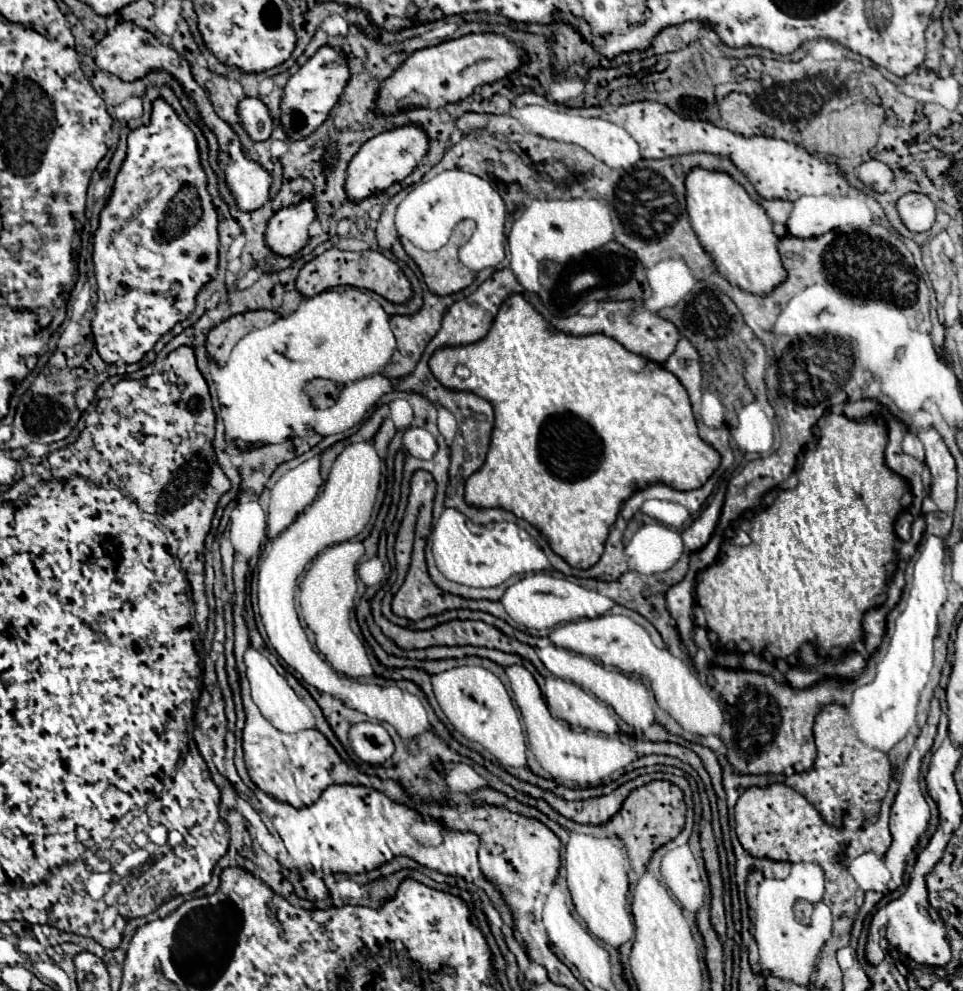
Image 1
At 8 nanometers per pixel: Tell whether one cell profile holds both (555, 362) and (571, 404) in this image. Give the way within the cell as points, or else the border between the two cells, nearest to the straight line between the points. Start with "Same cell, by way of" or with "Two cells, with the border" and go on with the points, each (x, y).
Same cell, by way of (567, 384)

